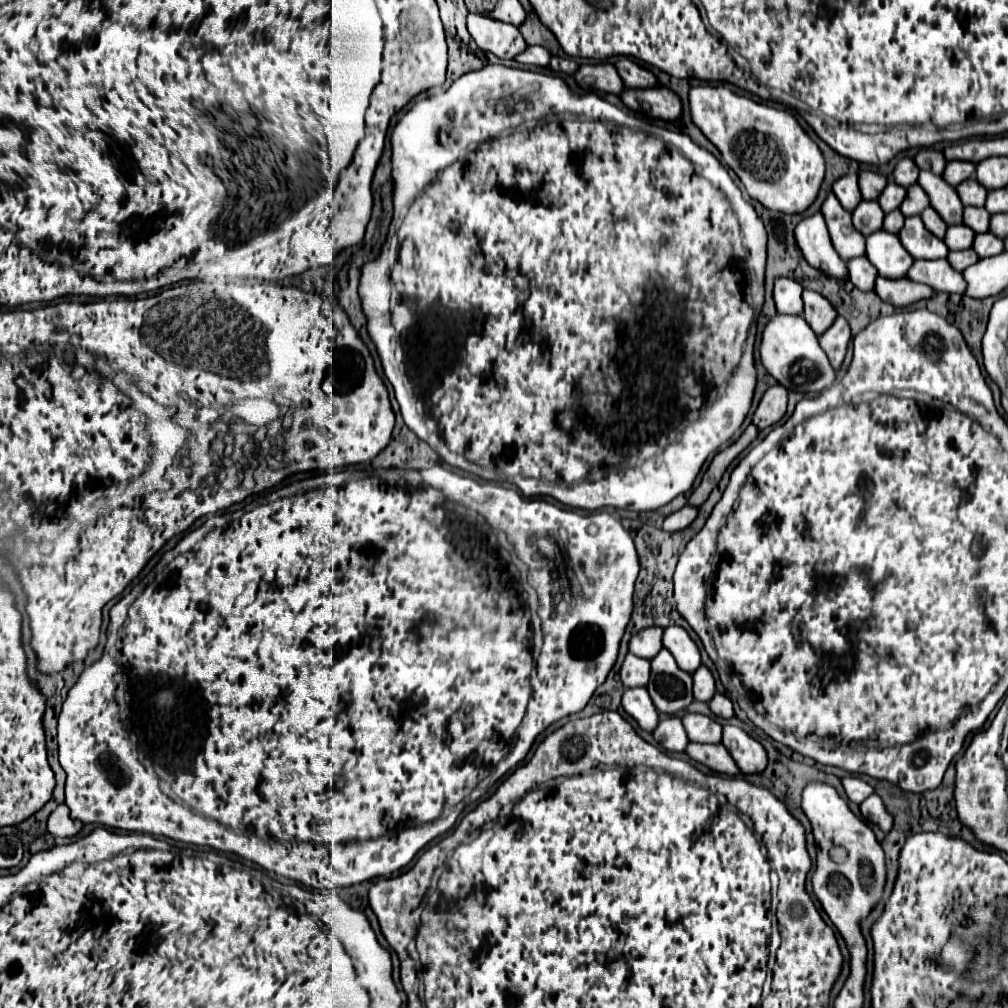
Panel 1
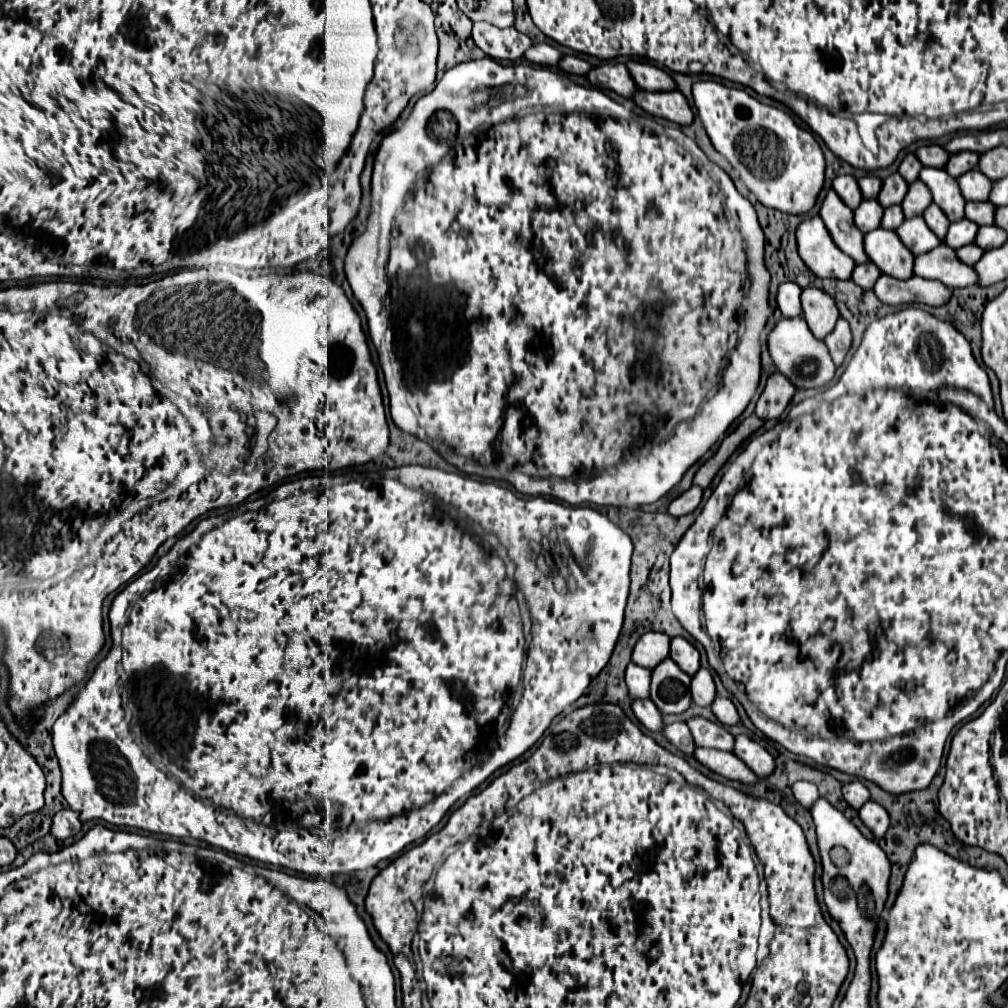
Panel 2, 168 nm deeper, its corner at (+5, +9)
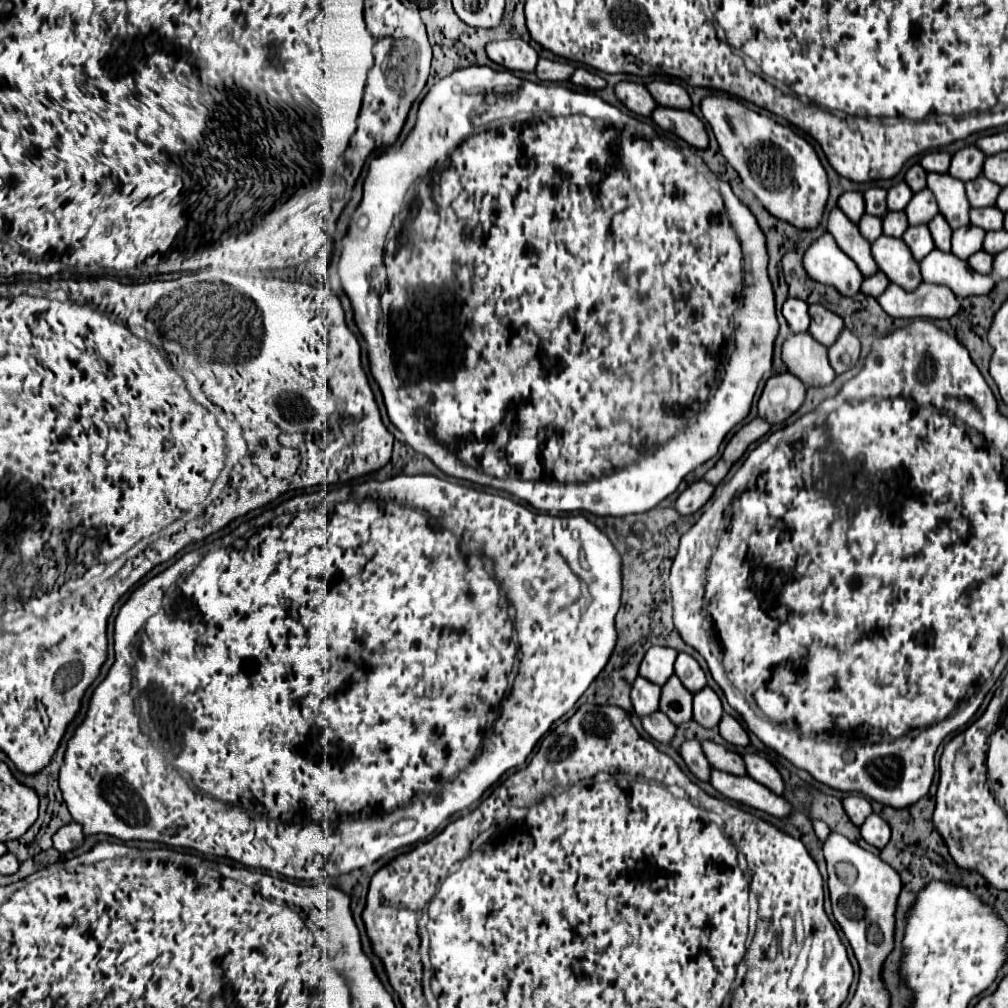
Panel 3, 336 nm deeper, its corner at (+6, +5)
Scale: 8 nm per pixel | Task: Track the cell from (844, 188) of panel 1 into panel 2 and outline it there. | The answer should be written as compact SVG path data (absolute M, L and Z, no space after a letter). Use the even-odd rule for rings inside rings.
M840 175L834 179L834 191L838 193L838 197L850 207L856 209L862 203L862 193L858 189L858 183L852 175Z

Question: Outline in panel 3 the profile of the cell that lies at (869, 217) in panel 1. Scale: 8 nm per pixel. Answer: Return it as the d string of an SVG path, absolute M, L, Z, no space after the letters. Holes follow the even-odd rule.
M863 215L861 217L861 221L859 221L859 231L861 231L861 235L869 241L869 243L873 243L883 231L881 231L881 217L873 217L873 215Z

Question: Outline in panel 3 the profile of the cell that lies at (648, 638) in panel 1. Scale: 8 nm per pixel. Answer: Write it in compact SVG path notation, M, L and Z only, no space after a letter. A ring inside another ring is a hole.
M651 647L639 667L639 675L663 685L671 675L673 675L673 663L675 663L677 651L669 649L669 647Z

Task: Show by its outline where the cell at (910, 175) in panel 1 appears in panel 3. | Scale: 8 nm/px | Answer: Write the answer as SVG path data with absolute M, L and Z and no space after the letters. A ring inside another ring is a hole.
M915 163L915 165L911 165L911 167L907 169L907 173L905 173L905 183L911 187L913 193L917 193L917 191L921 191L921 189L925 187L925 175L927 175L927 171L921 169L919 163Z

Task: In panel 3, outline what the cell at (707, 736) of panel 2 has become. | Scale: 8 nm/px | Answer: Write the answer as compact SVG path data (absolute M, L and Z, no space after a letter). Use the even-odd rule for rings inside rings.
M701 741L701 747L703 747L703 753L707 757L707 761L715 767L715 769L721 769L721 771L727 771L727 773L733 773L733 775L745 775L745 765L743 765L743 757L733 751L733 749L727 749L725 745L719 745L715 741Z

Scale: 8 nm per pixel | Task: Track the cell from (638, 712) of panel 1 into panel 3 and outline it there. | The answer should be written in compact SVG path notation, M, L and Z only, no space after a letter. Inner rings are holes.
M661 711L651 713L651 717L643 717L641 723L643 723L643 729L659 743L669 743L675 735L675 725Z

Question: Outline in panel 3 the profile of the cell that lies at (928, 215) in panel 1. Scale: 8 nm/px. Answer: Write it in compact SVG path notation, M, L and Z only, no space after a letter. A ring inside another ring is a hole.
M937 213L929 223L929 231L933 235L933 241L937 245L937 249L941 251L951 251L951 227L945 221L945 217L941 217L941 213Z

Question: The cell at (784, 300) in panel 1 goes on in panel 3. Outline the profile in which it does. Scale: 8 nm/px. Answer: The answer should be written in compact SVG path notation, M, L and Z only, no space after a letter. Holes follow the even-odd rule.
M789 297L783 305L783 317L787 319L789 327L795 333L807 331L809 329L809 313L807 313L807 303L801 299L793 299Z

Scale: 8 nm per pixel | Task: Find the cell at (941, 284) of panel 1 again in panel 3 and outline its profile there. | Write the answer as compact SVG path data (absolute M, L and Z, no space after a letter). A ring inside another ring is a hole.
M933 249L921 261L921 275L923 283L945 285L959 299L969 295L987 295L995 285L995 279L991 275L971 271L967 261L955 257L953 253L943 253L939 249Z

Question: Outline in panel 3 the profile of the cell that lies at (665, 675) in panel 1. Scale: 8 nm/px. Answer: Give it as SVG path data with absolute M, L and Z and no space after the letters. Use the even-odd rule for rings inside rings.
M677 675L669 677L669 681L661 687L661 701L659 701L659 711L663 711L671 723L681 725L691 719L691 701L693 693L689 693Z

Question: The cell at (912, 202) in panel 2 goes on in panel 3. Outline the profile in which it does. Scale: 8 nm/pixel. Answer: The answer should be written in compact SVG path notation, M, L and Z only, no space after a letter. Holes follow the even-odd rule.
M923 189L921 193L915 193L913 199L909 201L909 205L905 207L905 213L909 217L909 225L929 223L939 213L933 193L929 189Z

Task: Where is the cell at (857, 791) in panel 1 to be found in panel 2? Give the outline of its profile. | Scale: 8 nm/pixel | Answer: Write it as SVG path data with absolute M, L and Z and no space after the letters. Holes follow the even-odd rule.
M854 781L854 783L844 785L844 787L842 787L842 793L844 793L846 803L848 803L854 811L858 811L858 809L860 809L868 799L870 799L868 789L866 789L860 781Z

